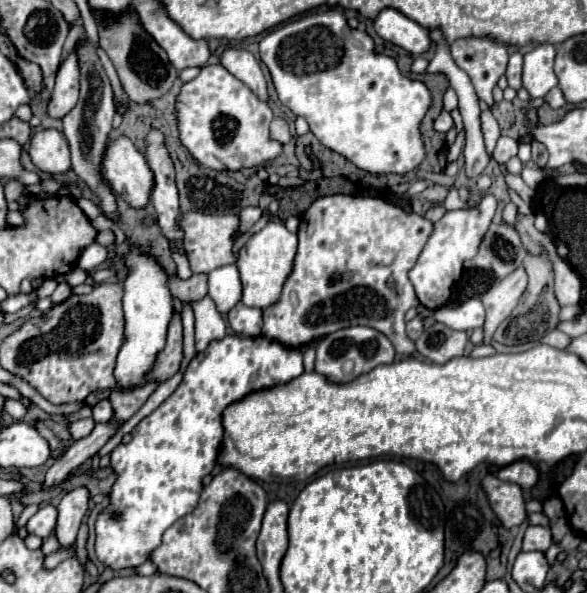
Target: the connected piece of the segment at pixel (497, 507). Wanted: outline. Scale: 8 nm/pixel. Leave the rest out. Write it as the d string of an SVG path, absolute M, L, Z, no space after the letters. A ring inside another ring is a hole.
M486 475L482 481L482 487L488 495L492 511L496 513L496 517L500 519L500 523L506 529L518 527L526 521L528 513L524 507L524 497L522 497L520 485L502 481L496 475Z

